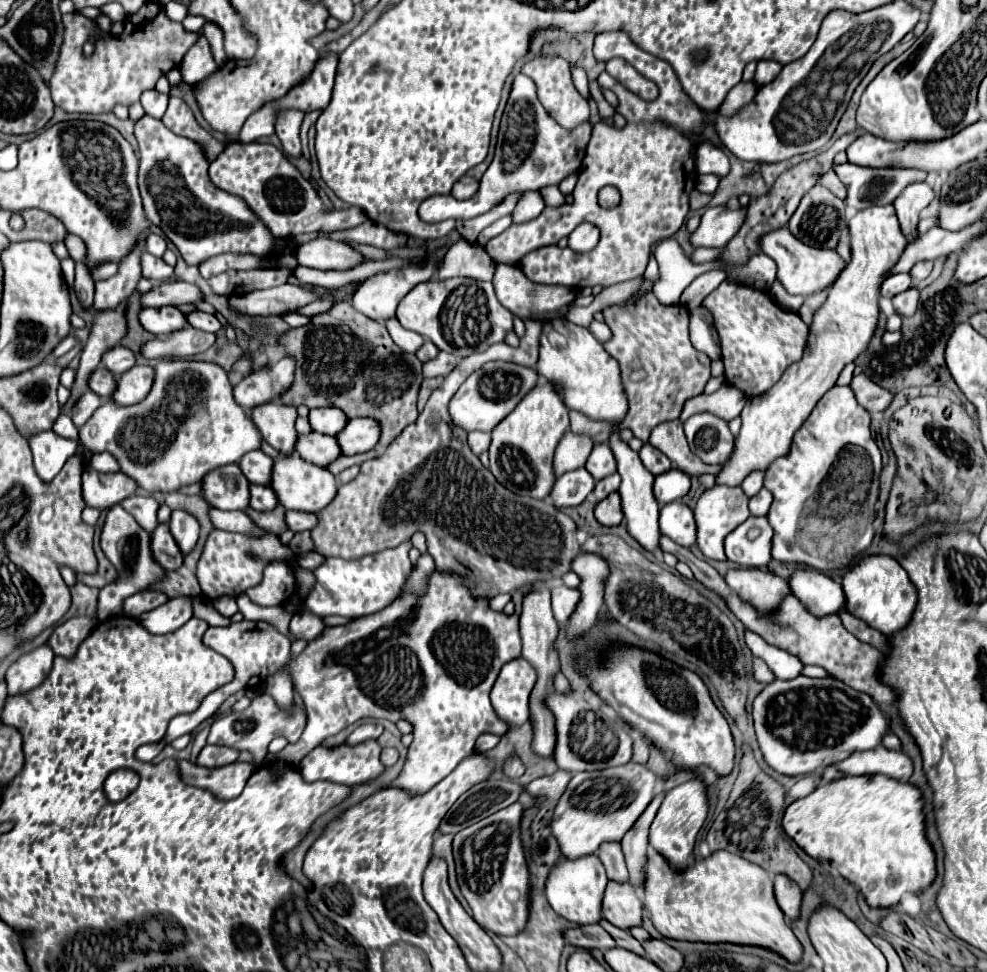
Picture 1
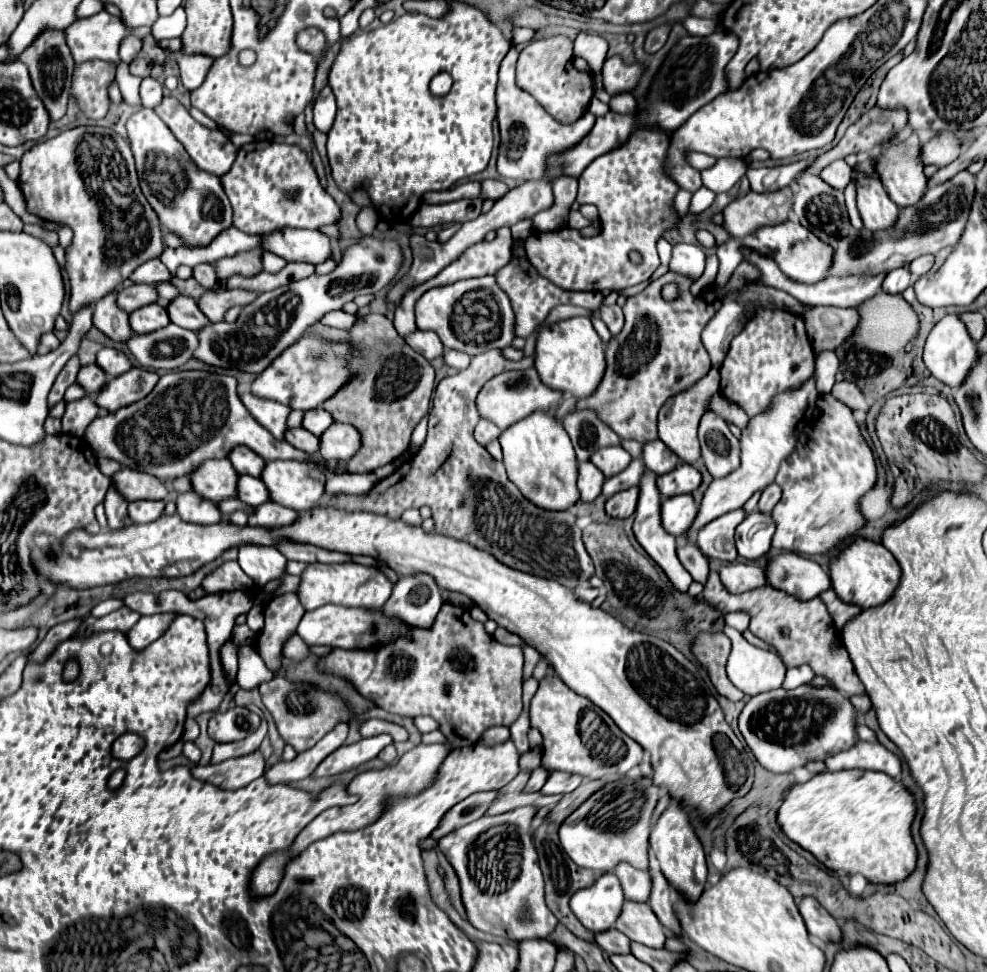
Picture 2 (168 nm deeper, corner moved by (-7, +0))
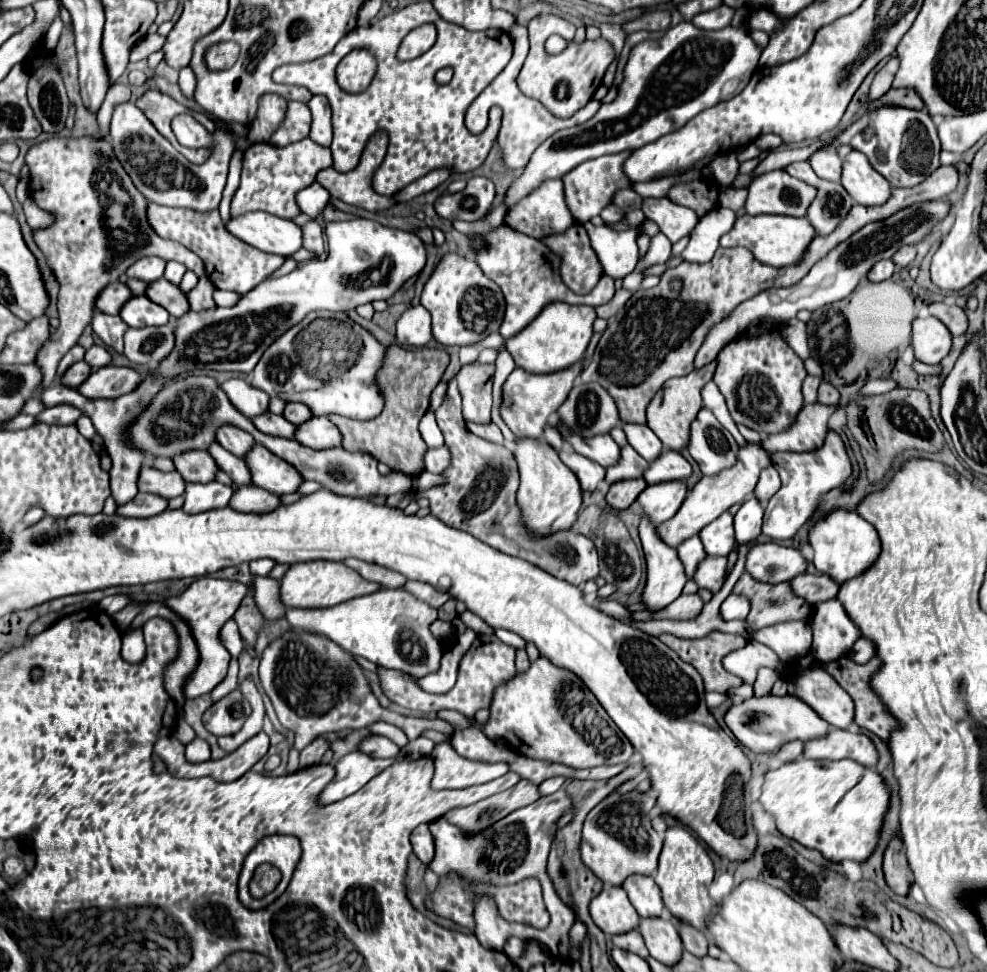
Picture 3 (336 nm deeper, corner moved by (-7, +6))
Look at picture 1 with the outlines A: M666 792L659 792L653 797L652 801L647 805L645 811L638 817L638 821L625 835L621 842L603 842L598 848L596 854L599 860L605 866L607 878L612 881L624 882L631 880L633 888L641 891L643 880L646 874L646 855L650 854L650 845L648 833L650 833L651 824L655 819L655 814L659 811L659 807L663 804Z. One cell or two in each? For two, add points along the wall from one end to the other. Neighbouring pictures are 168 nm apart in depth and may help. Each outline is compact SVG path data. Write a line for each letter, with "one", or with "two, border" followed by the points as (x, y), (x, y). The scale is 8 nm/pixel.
A: two, border (620, 842), (624, 861), (630, 879)

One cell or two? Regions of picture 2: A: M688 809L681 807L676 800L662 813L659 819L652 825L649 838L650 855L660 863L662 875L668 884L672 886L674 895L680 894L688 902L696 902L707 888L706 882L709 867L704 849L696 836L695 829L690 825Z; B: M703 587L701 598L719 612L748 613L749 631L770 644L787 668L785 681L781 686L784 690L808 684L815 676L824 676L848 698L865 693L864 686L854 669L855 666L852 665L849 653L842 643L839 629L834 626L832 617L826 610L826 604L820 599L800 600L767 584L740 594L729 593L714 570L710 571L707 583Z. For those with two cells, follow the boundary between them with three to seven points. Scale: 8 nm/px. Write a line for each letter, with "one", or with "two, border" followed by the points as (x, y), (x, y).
A: one
B: two, border (787, 668), (805, 664), (810, 667), (815, 675)

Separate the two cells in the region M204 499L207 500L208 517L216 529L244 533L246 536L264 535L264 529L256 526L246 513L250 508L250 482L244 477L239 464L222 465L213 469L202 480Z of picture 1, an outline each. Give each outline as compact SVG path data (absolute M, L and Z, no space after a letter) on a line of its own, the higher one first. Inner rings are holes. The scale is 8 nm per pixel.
M239 464L222 465L213 469L202 480L204 499L219 510L250 508L250 482L244 477Z
M209 505L208 517L216 529L244 533L246 536L264 535L264 529L256 526L254 520L241 510L219 510Z

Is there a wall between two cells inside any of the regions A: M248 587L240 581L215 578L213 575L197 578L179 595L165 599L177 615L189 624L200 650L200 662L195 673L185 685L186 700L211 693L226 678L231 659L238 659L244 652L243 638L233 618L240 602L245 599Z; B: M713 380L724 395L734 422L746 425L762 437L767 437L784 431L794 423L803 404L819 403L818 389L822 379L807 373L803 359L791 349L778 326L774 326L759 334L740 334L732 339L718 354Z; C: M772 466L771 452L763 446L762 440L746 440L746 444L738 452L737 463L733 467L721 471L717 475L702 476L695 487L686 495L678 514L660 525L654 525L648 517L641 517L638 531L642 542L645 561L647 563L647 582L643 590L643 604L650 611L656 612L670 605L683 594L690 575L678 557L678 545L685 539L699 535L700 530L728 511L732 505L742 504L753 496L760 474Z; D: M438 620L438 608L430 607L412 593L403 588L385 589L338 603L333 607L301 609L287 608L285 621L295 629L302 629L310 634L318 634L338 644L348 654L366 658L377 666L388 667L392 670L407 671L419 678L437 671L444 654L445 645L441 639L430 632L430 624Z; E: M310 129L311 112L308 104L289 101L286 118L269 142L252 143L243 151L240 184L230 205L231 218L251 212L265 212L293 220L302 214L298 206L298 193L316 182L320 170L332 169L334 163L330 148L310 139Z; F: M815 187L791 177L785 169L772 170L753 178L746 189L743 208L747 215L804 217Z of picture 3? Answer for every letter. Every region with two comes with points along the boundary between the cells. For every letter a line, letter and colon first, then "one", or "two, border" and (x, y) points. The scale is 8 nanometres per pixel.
A: two, border (232, 618), (221, 627), (219, 636), (221, 643), (233, 657)
B: two, border (808, 374), (801, 384), (803, 403)
C: two, border (657, 525), (655, 527), (657, 534), (667, 544), (676, 548)
D: one
E: two, border (308, 136), (284, 145), (268, 142)
F: one

